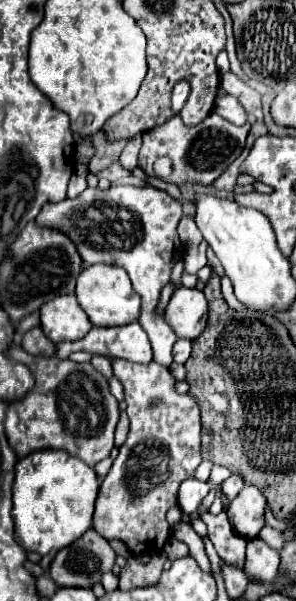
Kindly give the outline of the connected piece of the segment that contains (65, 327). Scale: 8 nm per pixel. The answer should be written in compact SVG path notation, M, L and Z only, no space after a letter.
M74 293L58 295L56 299L44 303L44 307L40 307L40 321L42 331L54 343L76 341L92 329L92 323L82 307L78 307Z

